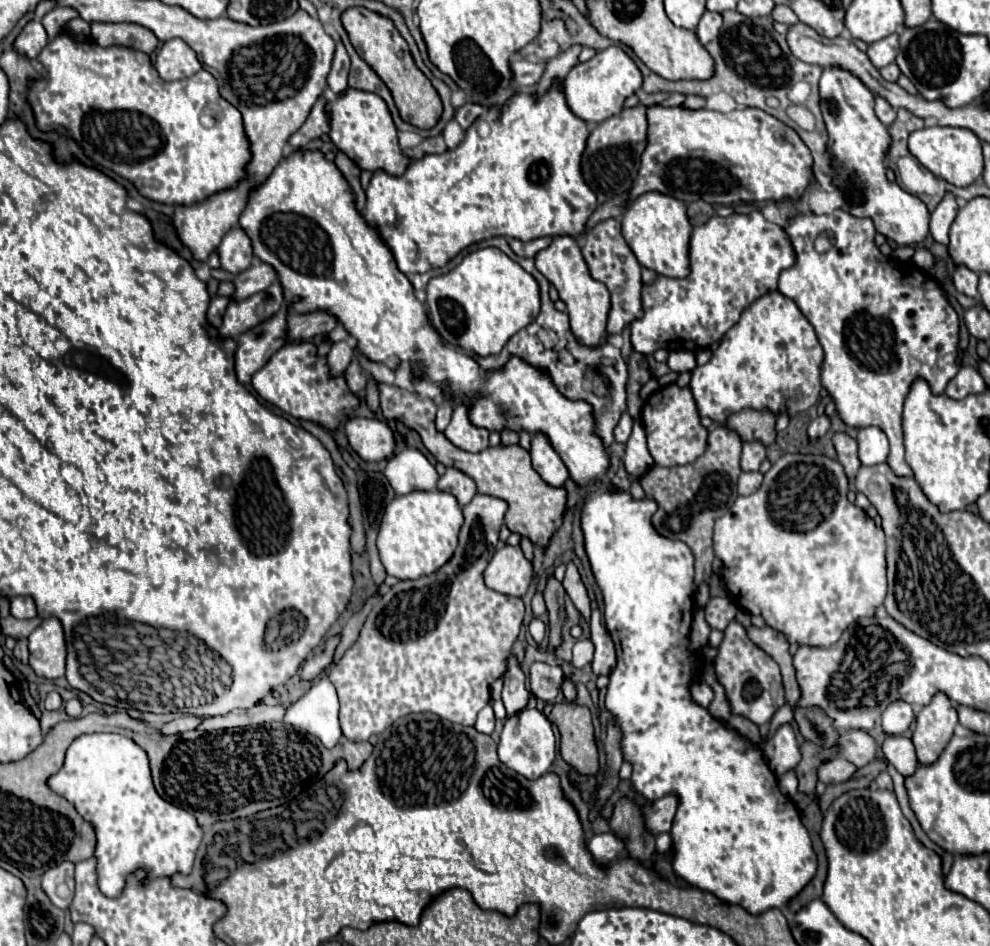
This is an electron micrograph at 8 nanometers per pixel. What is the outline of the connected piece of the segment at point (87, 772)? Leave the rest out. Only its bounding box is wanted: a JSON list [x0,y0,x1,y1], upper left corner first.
[48,734,204,898]

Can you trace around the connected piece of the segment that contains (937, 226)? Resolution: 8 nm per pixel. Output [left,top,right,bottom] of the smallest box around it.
[930,194,958,244]

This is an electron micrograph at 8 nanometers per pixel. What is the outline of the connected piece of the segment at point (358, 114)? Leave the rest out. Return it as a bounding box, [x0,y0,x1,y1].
[326,88,410,176]

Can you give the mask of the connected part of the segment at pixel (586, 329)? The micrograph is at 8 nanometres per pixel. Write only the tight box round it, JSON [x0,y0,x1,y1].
[534,236,610,346]

